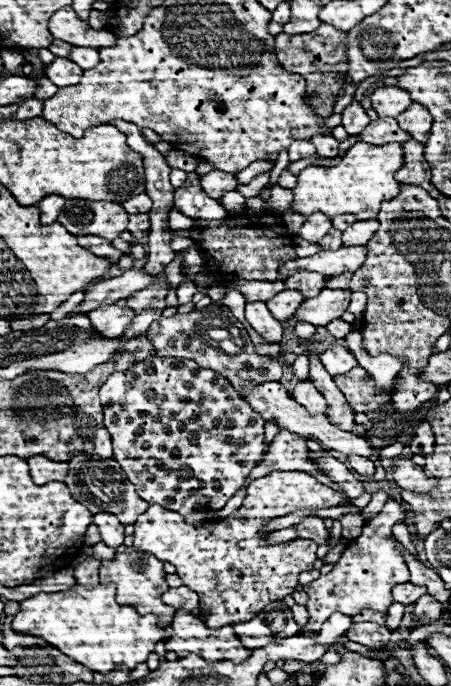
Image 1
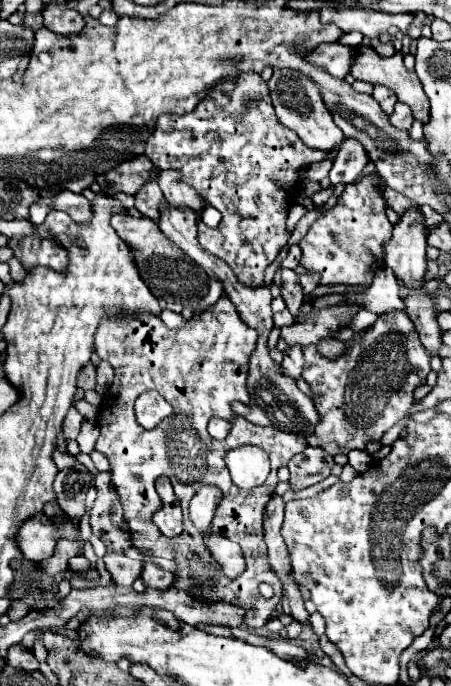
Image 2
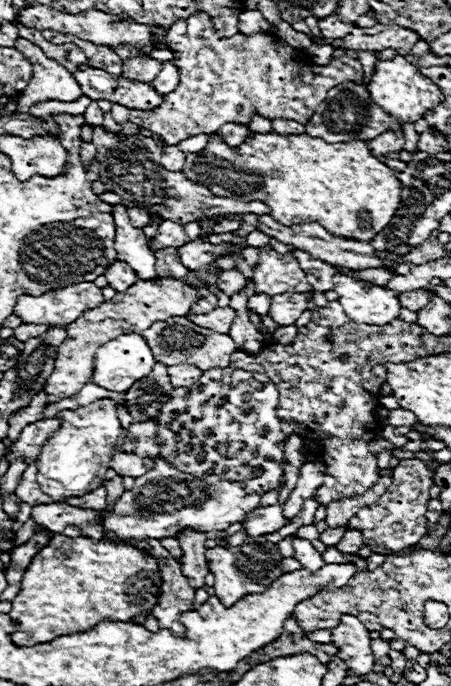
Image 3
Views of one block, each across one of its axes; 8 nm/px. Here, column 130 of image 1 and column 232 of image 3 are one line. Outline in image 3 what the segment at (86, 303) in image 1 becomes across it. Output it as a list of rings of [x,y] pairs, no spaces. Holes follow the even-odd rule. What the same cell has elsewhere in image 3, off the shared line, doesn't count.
[[[220,270],[218,274],[218,282],[216,282],[218,290],[222,290],[224,294],[232,296],[238,290],[242,290],[246,286],[246,278],[238,272],[238,270]]]

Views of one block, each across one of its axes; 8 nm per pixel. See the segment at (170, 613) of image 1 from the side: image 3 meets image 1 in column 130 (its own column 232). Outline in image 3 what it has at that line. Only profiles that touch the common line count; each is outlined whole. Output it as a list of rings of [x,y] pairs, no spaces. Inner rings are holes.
[[[258,536],[258,538],[254,538],[254,542],[250,542],[250,544],[244,542],[236,548],[218,548],[218,546],[208,548],[206,558],[210,560],[208,570],[216,576],[214,592],[226,608],[234,606],[234,602],[238,602],[242,596],[268,590],[270,584],[284,574],[280,568],[284,556],[280,554],[278,544],[268,542],[266,536]]]

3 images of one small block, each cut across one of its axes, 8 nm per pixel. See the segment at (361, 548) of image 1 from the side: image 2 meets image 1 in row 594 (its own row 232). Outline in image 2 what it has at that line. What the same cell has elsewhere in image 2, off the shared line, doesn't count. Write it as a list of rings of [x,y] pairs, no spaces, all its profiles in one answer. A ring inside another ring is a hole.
[[[378,174],[366,176],[358,184],[346,186],[346,190],[340,194],[338,202],[334,208],[330,208],[324,216],[320,216],[300,242],[302,248],[302,262],[308,272],[318,272],[320,274],[320,284],[372,284],[372,278],[376,274],[376,266],[370,268],[370,262],[384,262],[384,244],[388,242],[392,234],[392,224],[386,218],[386,204],[382,196],[376,190],[376,178]]]

